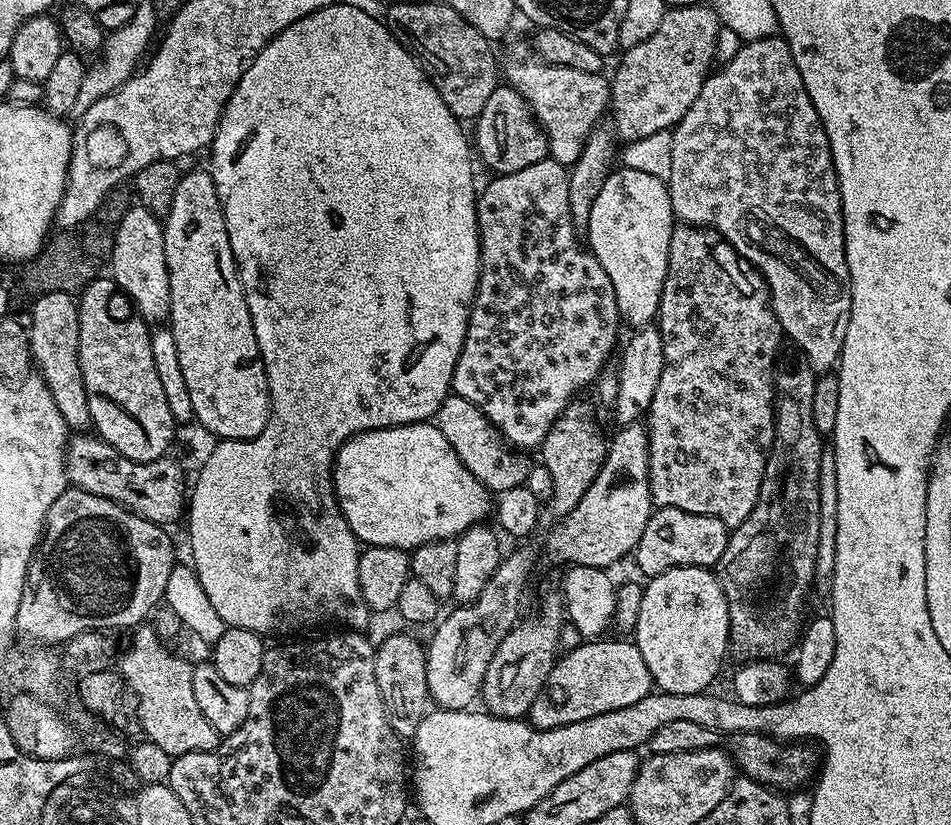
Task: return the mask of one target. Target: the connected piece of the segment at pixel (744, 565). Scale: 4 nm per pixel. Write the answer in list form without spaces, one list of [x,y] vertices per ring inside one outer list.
[[[793,354],[779,361],[778,371],[774,376],[774,411],[776,413],[776,437],[772,443],[771,450],[768,451],[768,461],[766,462],[766,470],[762,478],[762,486],[758,490],[758,502],[754,502],[754,510],[750,510],[750,514],[746,518],[746,522],[742,522],[738,527],[731,529],[728,537],[728,545],[722,554],[719,564],[715,565],[714,571],[716,577],[720,579],[722,590],[726,594],[726,602],[728,603],[728,617],[730,618],[730,626],[728,634],[730,637],[730,648],[733,653],[741,652],[744,658],[749,661],[766,660],[769,658],[780,658],[785,654],[784,651],[788,647],[790,649],[799,641],[802,629],[806,624],[804,618],[804,603],[808,600],[808,591],[813,591],[814,585],[814,562],[818,558],[818,470],[820,469],[820,459],[822,458],[822,450],[826,447],[822,434],[814,426],[813,399],[814,386],[816,385],[817,372],[810,366],[810,362],[805,356]]]

